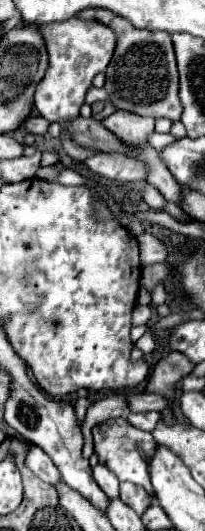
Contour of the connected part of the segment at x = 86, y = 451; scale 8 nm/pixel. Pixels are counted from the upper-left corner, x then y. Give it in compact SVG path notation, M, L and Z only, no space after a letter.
M105 396L97 402L93 402L93 406L87 410L85 422L83 422L83 458L89 458L93 454L93 444L91 444L91 428L97 422L105 422L109 418L119 418L127 414L127 400L123 400L123 396Z

